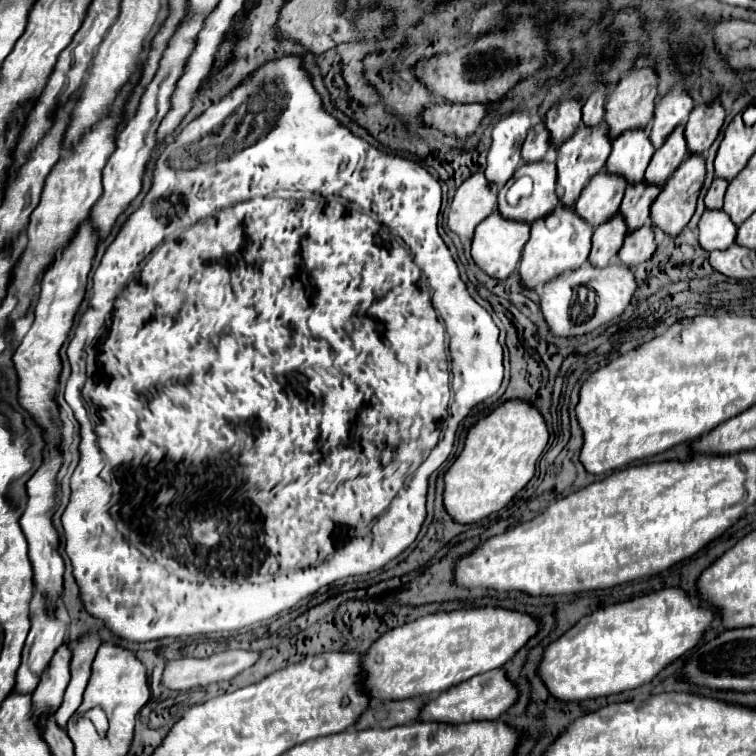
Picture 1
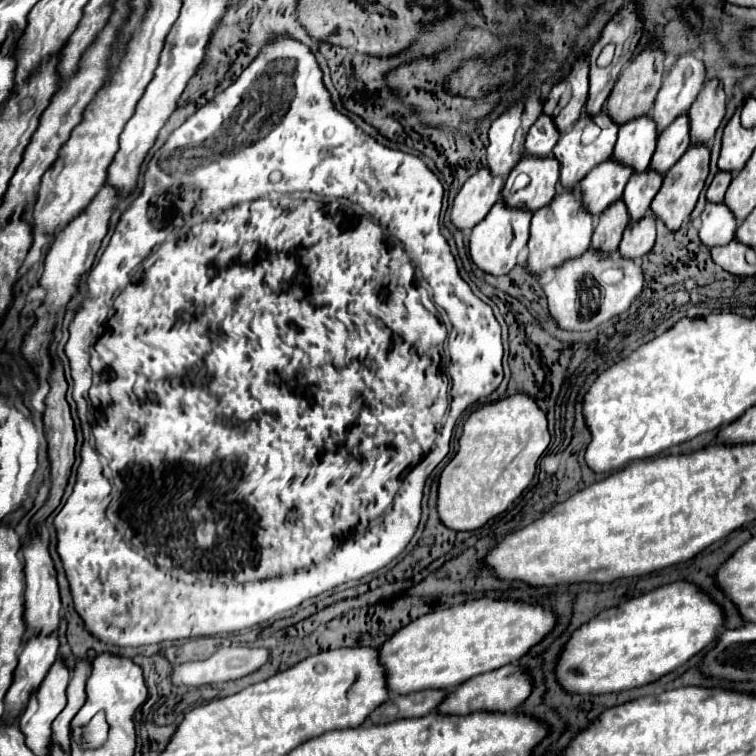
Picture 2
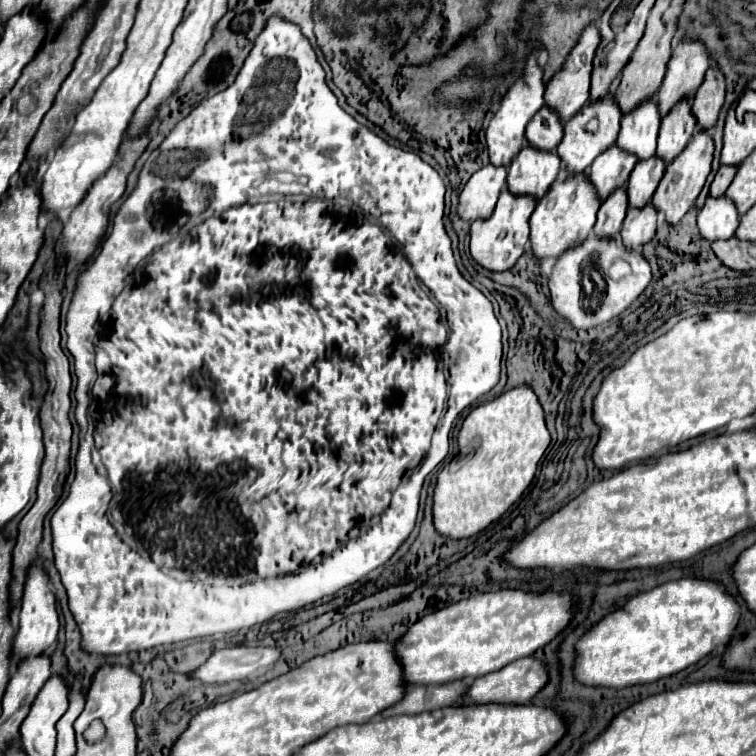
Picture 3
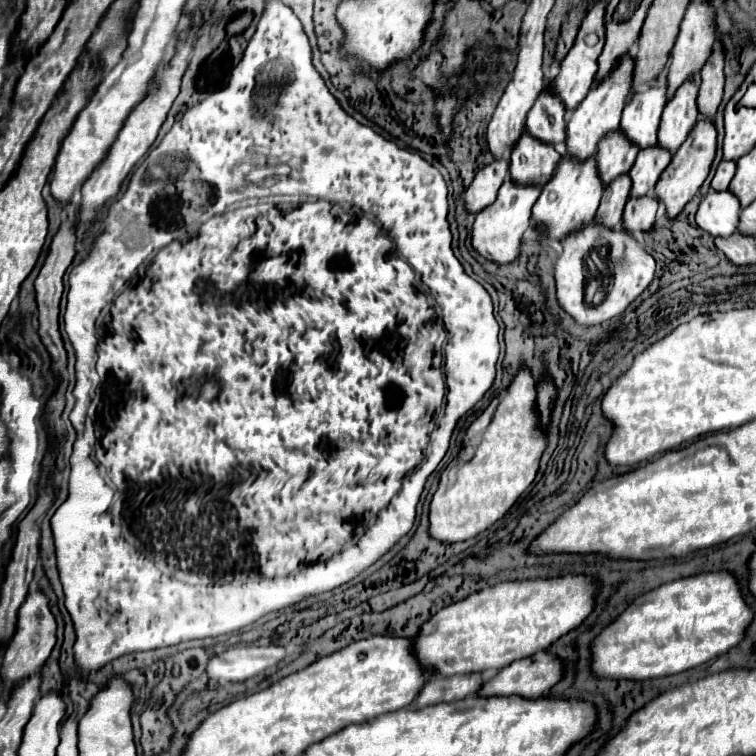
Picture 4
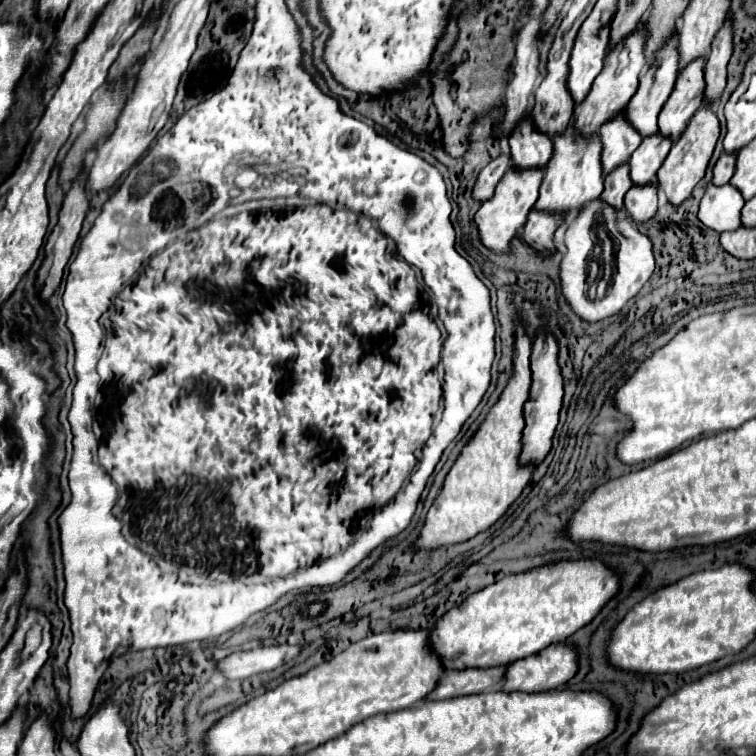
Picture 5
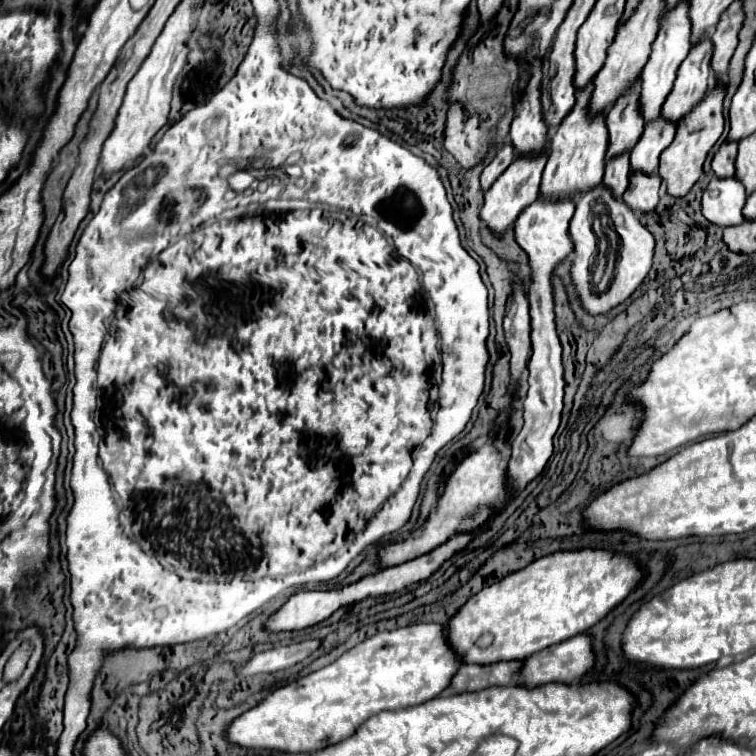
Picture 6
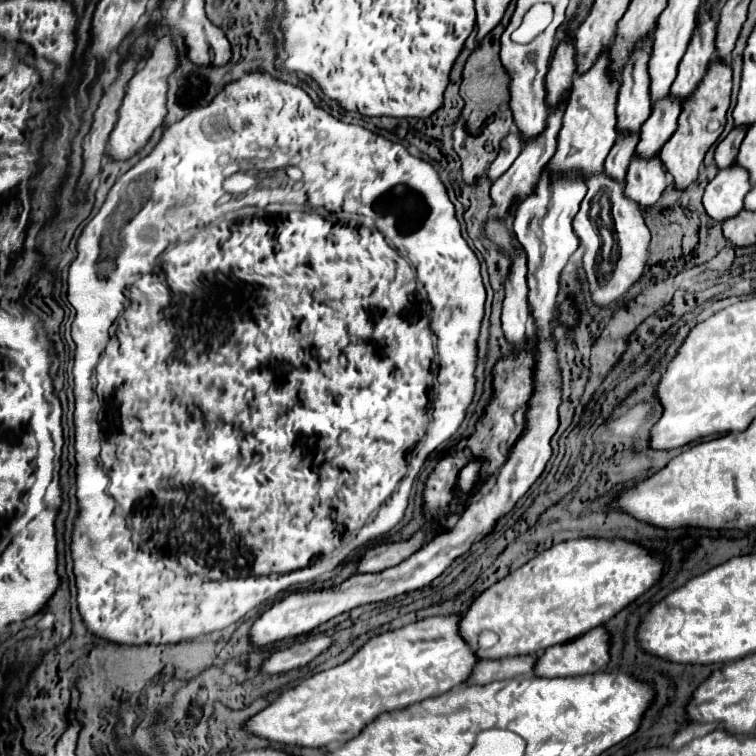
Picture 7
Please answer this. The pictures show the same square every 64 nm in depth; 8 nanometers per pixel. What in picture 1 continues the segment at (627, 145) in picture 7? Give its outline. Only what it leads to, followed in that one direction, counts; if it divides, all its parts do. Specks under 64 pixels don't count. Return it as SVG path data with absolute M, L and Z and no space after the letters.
M620 212L608 220L608 224L600 224L600 228L594 230L592 236L592 252L588 260L596 266L606 266L620 250L624 242L624 220L620 220Z

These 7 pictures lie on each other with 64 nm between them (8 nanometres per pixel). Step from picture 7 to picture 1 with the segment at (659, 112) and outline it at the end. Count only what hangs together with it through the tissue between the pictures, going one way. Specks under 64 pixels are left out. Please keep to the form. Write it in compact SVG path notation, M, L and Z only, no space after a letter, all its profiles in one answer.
M644 180L640 184L632 184L632 188L626 188L620 212L626 220L628 232L648 224L650 204L656 200L658 194L660 194L660 188L656 188L654 184L648 186L648 184L644 184Z

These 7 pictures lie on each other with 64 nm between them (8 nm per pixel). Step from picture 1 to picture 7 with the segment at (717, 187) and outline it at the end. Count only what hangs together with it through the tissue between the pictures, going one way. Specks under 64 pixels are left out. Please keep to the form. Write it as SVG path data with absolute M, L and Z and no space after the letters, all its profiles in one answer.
M734 126L734 128L728 132L728 136L718 144L716 154L714 154L714 160L716 160L716 166L718 166L718 168L726 168L726 166L730 166L730 164L736 160L738 148L740 148L740 144L742 144L746 132L748 132L748 126L744 126L744 128Z

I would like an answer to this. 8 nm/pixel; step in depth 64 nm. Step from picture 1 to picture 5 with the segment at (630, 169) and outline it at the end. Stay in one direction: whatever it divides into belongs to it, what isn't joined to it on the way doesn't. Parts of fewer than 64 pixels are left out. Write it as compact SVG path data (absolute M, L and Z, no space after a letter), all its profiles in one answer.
M678 30L672 32L672 36L664 42L664 48L660 52L656 52L656 64L650 64L642 74L640 74L640 88L638 92L632 96L632 100L628 102L628 120L640 130L642 136L650 136L658 130L658 114L664 106L664 102L668 100L672 88L674 88L674 80L678 74L676 68L676 36Z

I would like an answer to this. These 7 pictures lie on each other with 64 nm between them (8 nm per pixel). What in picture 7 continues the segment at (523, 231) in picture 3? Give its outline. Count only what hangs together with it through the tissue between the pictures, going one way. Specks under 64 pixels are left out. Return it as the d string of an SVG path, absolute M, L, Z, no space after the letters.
M566 102L560 104L560 108L550 108L550 112L548 112L548 128L544 128L544 132L540 132L540 136L536 136L536 140L528 140L528 144L524 144L524 150L516 158L516 164L512 164L512 168L508 168L508 172L504 172L504 176L500 176L494 182L490 194L492 194L494 204L500 208L500 212L498 212L500 218L504 218L506 212L510 210L512 198L518 196L520 202L522 202L534 190L542 168L552 158L552 152L556 152L556 134L560 132L560 124L562 124L562 118L564 118L564 108L566 108Z

